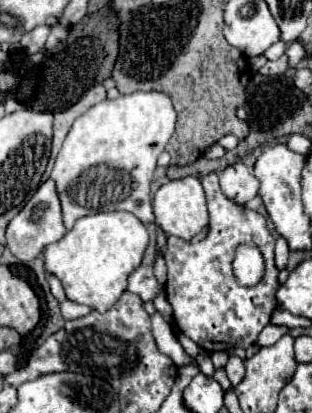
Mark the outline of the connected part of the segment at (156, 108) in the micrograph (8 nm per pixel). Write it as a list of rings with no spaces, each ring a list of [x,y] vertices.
[[[137,91],[131,95],[119,95],[117,99],[105,99],[93,105],[87,113],[75,119],[71,131],[65,137],[65,143],[55,159],[51,179],[55,181],[55,189],[61,201],[63,211],[63,225],[67,229],[79,217],[93,215],[99,211],[129,211],[139,217],[143,223],[155,225],[155,215],[151,209],[151,179],[157,167],[157,157],[163,153],[167,141],[175,131],[175,109],[171,99],[165,93],[157,91]]]

